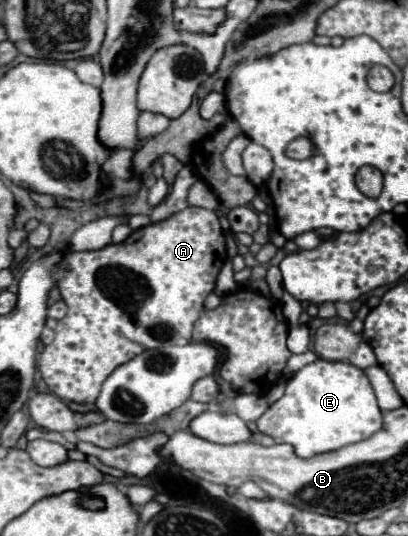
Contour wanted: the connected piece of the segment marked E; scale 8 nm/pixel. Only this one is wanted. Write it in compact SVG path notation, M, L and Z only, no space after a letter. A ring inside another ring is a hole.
M325 359L297 371L287 381L283 397L257 419L259 433L273 437L275 443L291 445L295 455L303 459L369 439L381 427L383 415L367 375L351 363L327 363Z

